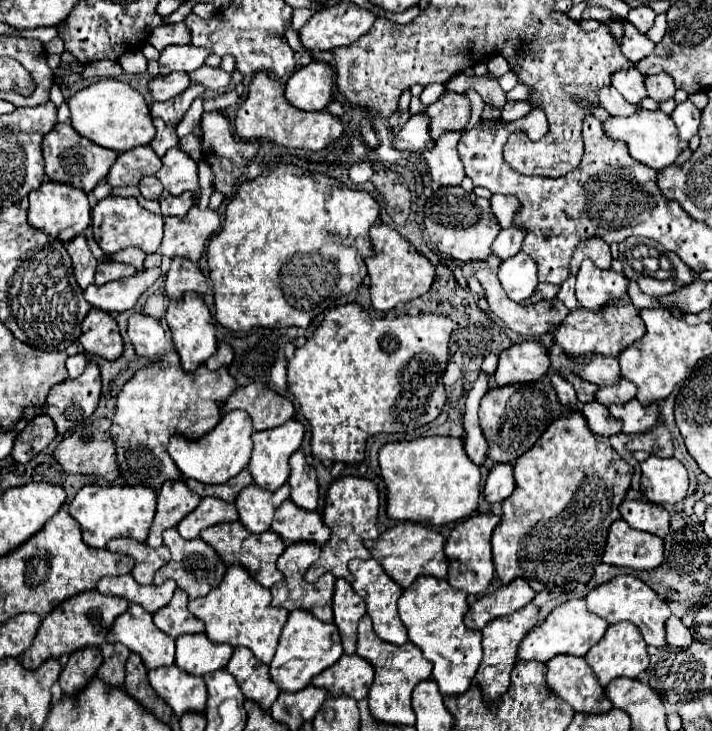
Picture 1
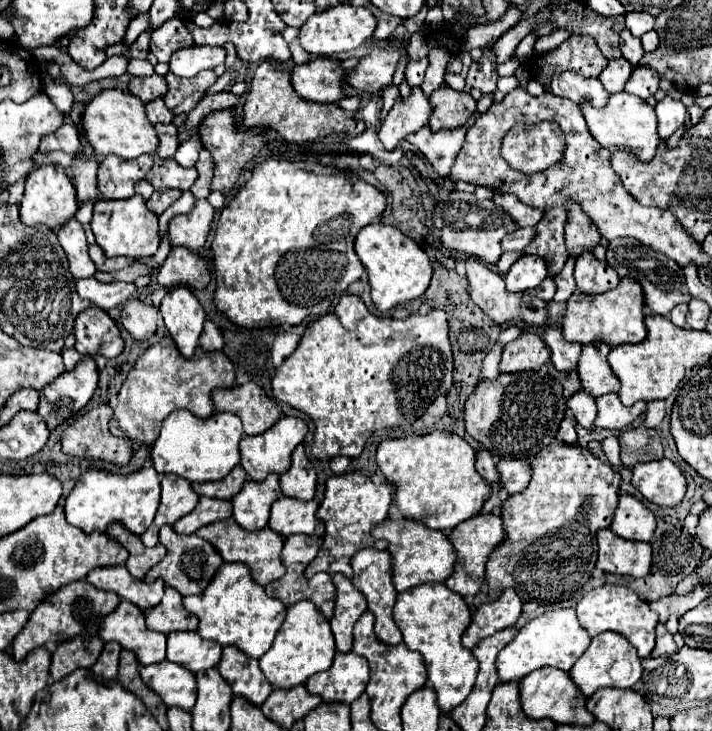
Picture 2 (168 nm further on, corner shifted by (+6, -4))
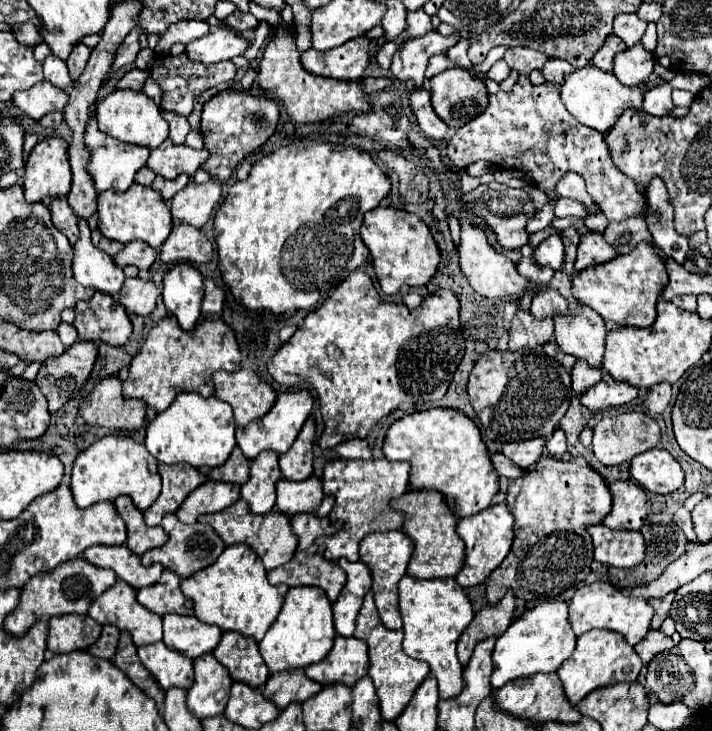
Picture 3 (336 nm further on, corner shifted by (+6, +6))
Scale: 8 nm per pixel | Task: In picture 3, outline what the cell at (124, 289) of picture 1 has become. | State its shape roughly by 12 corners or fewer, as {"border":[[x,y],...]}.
{"border":[[86,220],[74,244],[74,278],[118,296],[124,272],[90,240]]}

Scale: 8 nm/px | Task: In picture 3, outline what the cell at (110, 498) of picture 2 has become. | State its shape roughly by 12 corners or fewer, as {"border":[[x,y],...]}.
{"border":[[102,436],[78,454],[80,508],[128,494],[146,510],[160,494],[142,442]]}

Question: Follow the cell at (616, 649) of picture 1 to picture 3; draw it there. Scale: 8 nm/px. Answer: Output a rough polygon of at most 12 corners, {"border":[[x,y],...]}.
{"border":[[610,630],[586,632],[558,668],[570,704],[636,682],[642,660]]}

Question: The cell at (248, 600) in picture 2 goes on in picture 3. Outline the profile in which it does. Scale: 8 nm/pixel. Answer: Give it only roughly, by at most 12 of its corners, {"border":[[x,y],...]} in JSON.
{"border":[[246,544],[184,578],[198,620],[258,642],[286,584]]}

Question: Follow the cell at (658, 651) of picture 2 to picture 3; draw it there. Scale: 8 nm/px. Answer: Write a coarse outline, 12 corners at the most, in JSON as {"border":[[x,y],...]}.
{"border":[[660,630],[648,632],[634,646],[642,664],[674,646]]}

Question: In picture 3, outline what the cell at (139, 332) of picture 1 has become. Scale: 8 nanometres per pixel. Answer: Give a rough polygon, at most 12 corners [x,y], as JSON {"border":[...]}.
{"border":[[140,276],[126,278],[120,304],[146,316],[156,308],[160,288]]}

